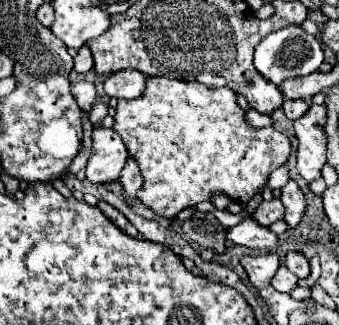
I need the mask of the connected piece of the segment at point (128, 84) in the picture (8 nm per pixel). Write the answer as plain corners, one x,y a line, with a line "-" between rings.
133,68
119,70
107,76
105,94
111,98
137,98
145,90
145,76

